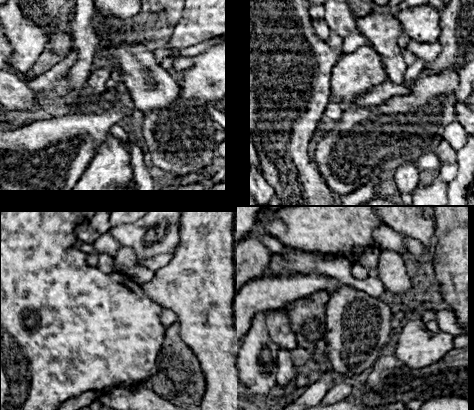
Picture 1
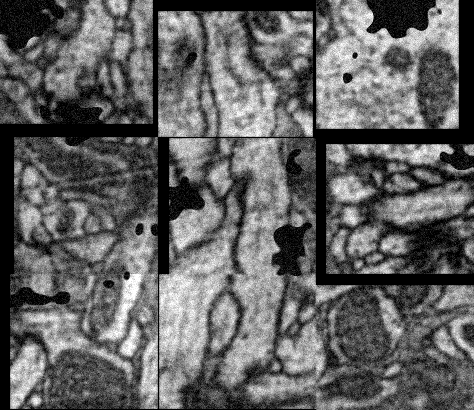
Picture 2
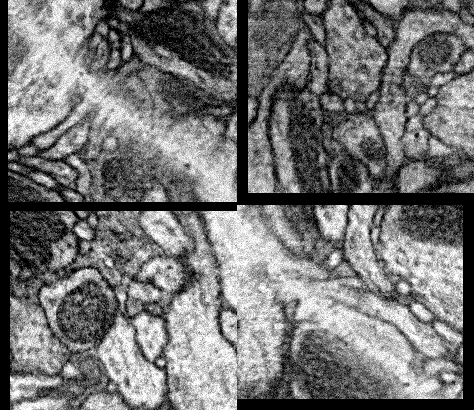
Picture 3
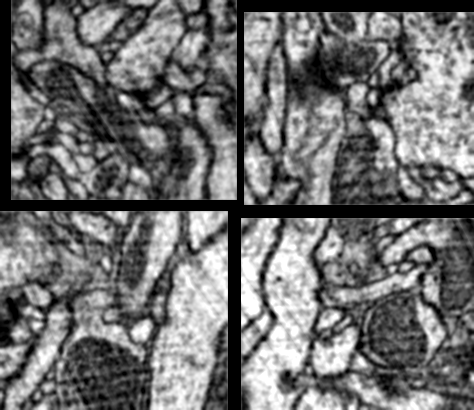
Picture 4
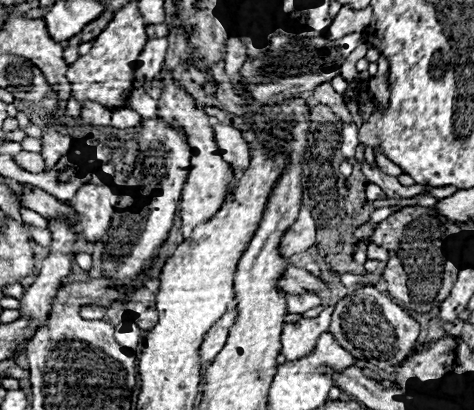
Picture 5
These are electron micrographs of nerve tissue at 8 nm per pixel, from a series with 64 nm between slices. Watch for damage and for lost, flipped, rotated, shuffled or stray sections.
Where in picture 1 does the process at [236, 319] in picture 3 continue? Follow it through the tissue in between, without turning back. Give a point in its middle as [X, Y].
[9, 90]

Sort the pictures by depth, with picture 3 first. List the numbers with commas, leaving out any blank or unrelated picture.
3, 5, 4, 2, 1

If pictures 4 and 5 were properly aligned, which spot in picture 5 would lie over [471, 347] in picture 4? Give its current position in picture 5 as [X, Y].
[442, 348]

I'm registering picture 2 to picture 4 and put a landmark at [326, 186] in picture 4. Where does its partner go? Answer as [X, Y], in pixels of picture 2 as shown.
[280, 169]

